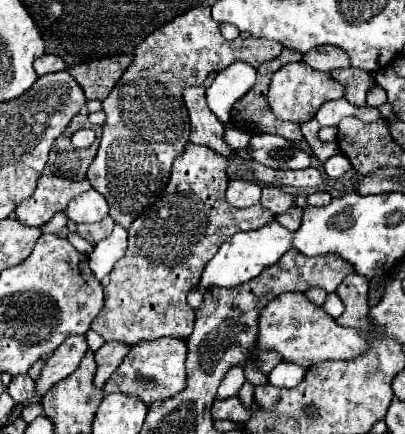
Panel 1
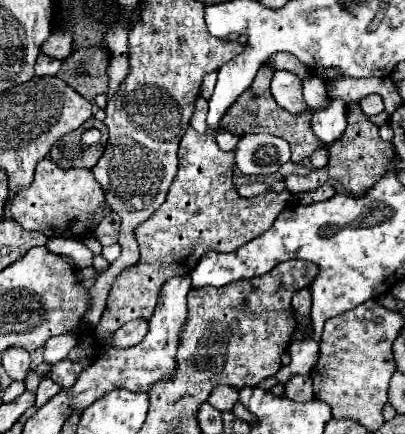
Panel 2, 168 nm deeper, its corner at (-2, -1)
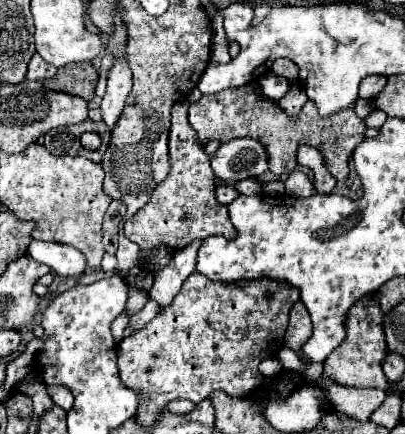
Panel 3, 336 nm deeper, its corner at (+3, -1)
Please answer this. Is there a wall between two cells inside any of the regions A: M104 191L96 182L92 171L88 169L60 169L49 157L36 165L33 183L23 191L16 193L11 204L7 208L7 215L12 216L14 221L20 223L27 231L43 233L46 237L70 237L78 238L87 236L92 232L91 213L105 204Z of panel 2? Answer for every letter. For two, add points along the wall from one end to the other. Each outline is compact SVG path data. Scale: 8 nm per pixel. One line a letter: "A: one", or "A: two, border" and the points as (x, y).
A: one

